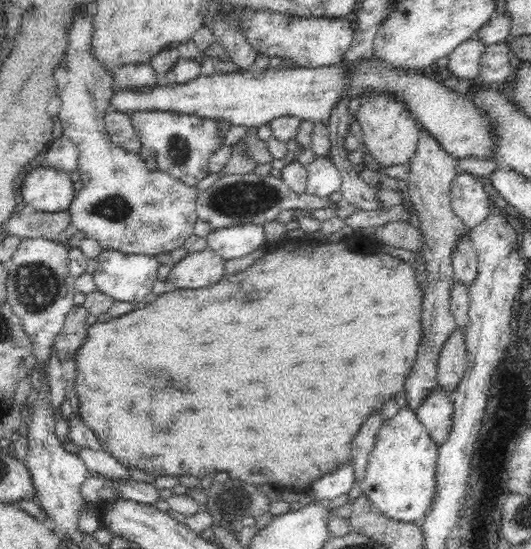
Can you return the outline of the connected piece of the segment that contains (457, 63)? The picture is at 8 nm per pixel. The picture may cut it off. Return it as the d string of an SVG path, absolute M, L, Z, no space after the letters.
M479 37L461 43L448 57L449 62L444 74L455 76L457 79L469 79L477 83L480 75L480 59L485 52L486 45Z

